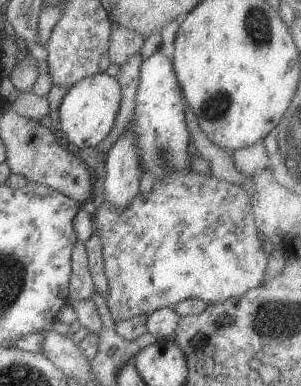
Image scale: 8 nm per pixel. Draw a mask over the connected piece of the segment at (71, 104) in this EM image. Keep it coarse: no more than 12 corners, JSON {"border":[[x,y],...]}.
{"border":[[105,72],[77,81],[59,105],[69,148],[99,144],[121,89]]}

